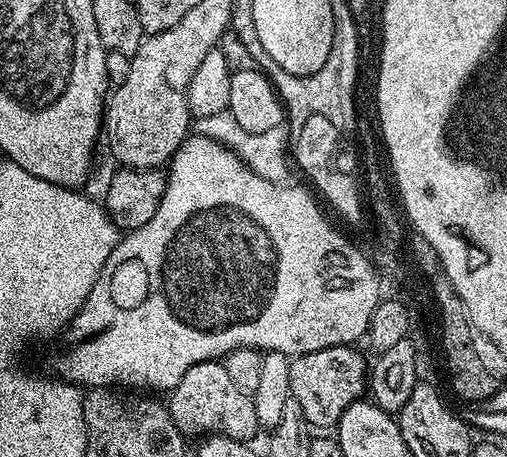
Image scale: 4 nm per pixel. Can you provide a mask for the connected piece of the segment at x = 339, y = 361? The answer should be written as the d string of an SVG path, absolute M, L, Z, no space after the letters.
M336 345L323 351L311 351L294 356L289 362L291 381L289 396L299 407L310 426L336 426L337 420L367 393L367 361L353 345Z

